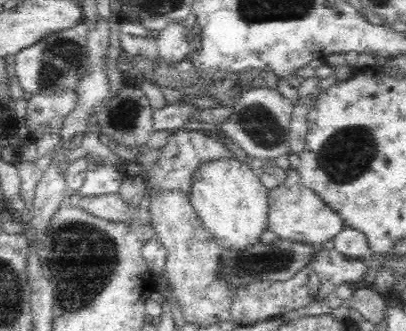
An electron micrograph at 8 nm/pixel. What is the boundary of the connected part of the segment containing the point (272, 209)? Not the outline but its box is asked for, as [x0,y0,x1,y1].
[261,165,342,248]

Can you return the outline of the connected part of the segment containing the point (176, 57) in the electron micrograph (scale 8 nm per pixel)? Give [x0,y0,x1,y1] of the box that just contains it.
[155,20,191,61]

